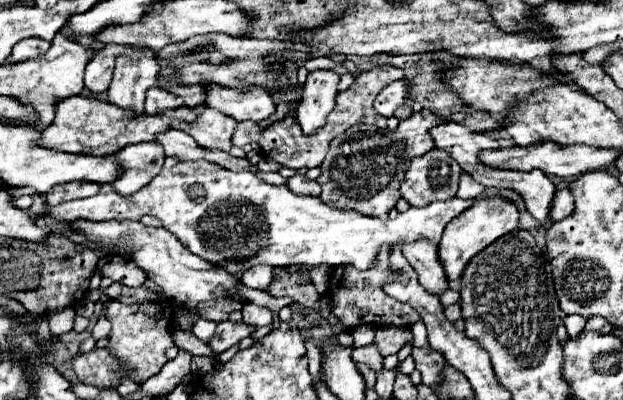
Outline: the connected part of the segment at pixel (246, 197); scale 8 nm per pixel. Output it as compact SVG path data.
M192 161L178 163L172 169L162 169L148 185L144 185L134 195L118 195L110 185L102 185L102 189L90 199L76 199L56 207L44 209L44 215L54 217L58 223L72 223L76 219L88 221L110 221L110 219L132 219L138 221L142 215L154 215L162 221L162 227L174 233L186 249L194 255L210 261L228 273L240 273L254 265L272 265L272 267L288 267L288 265L354 265L356 269L372 269L378 263L378 251L382 245L406 245L418 239L426 239L432 243L440 243L444 227L466 211L472 201L462 201L458 197L446 201L434 201L434 205L414 209L410 207L404 213L398 213L394 219L368 217L352 209L336 209L322 203L318 197L294 195L286 189L286 185L270 185L262 181L252 171L230 171L222 165L210 161Z

